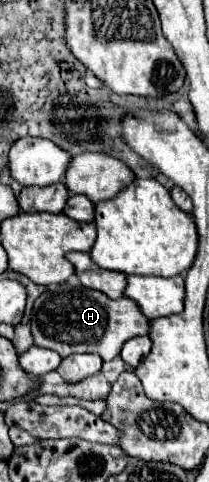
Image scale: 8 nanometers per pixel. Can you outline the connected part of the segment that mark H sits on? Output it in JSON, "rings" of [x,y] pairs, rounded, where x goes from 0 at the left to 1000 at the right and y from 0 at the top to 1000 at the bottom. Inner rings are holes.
{"rings":[[[249,591],[163,624],[153,658],[163,716],[249,724],[287,741],[354,732],[459,732],[498,749],[536,749],[574,737],[584,716],[660,695],[708,695],[718,666],[679,654],[660,633],[612,616],[526,620],[478,604],[411,595],[258,595]]]}

